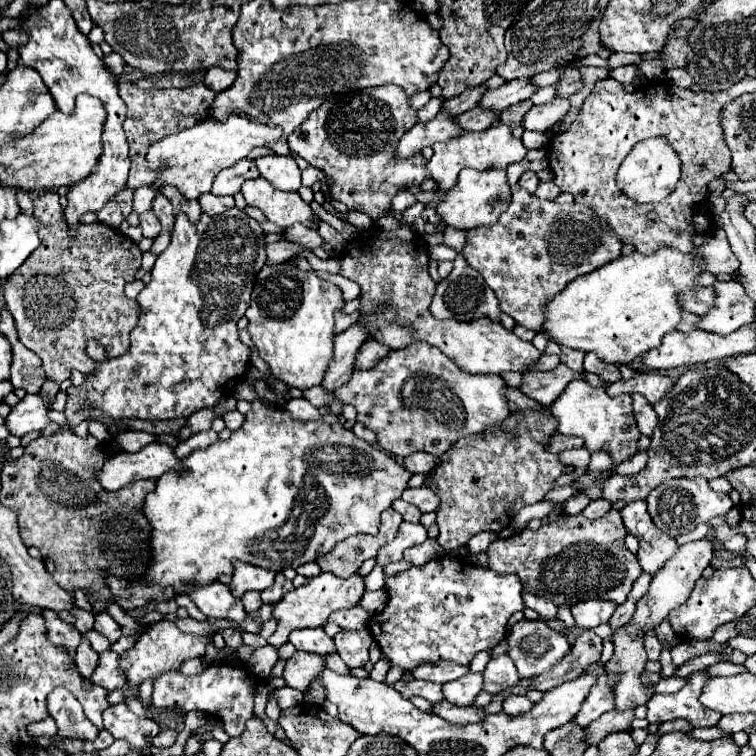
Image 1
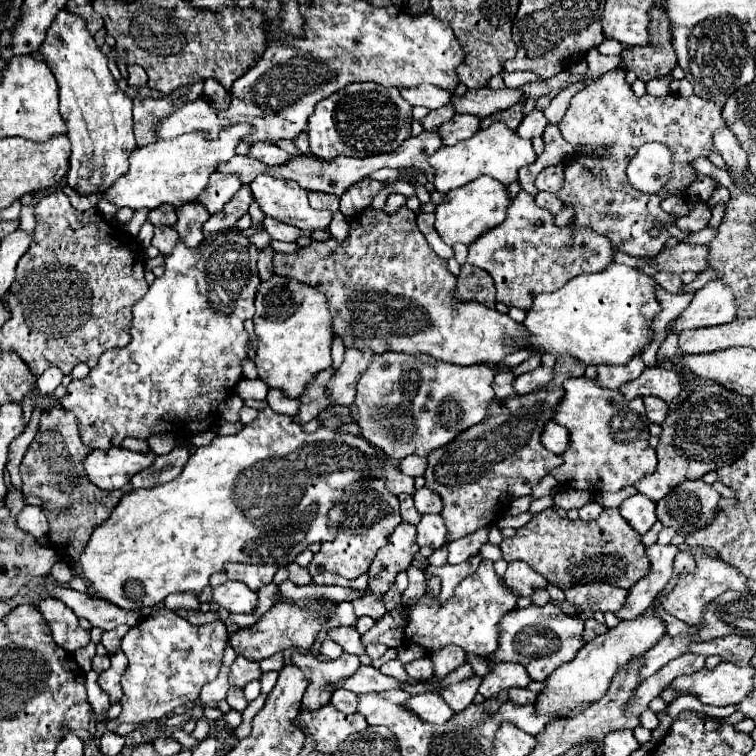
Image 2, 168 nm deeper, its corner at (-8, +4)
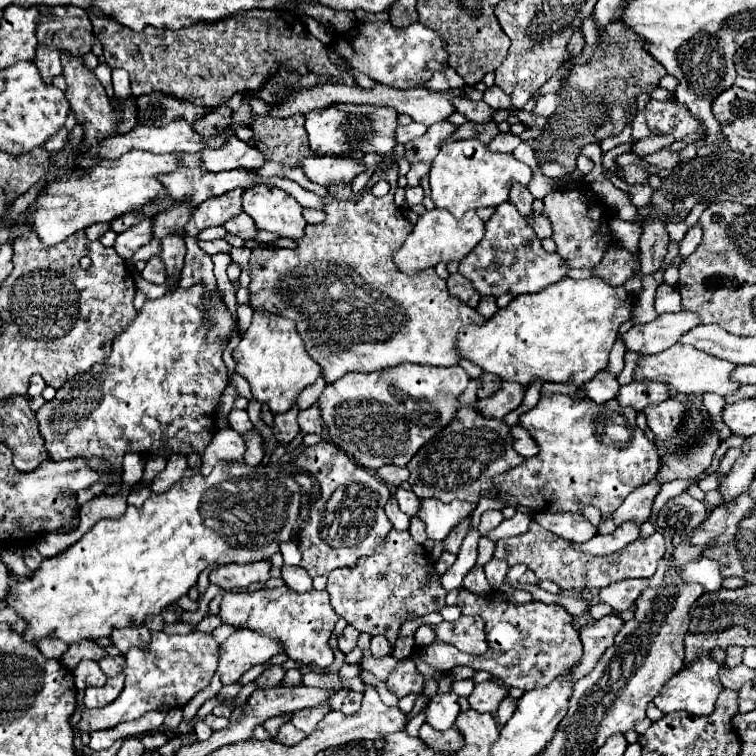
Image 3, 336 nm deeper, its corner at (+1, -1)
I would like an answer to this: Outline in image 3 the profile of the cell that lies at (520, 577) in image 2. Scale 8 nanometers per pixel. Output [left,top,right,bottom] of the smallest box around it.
[483,558,509,588]

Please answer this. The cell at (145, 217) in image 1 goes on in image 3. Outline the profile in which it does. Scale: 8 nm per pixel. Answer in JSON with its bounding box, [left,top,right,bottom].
[141,256,165,284]

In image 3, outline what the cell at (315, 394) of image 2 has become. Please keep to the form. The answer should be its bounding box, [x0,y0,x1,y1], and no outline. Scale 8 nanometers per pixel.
[273,408,299,444]

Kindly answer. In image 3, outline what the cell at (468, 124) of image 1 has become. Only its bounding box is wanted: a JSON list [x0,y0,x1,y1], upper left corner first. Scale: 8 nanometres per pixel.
[404,120,455,186]

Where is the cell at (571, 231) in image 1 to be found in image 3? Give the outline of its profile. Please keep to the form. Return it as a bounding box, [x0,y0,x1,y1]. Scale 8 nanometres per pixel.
[459,202,569,296]

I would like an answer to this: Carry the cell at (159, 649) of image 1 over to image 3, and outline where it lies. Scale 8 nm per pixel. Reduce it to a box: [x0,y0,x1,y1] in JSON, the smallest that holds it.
[75,632,217,738]

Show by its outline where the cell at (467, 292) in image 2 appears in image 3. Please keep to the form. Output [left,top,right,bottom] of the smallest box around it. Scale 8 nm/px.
[447,272,481,308]

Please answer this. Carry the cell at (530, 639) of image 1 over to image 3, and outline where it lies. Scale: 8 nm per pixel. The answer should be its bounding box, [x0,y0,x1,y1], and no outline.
[415,588,581,690]

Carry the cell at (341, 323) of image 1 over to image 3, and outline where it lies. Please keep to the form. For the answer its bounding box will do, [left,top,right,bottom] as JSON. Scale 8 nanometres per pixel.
[297,378,325,410]

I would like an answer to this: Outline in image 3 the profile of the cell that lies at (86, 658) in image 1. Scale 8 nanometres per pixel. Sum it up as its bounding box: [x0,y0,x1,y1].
[73,660,107,688]

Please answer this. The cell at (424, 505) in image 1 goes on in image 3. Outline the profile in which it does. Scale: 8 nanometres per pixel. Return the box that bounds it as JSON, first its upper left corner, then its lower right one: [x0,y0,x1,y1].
[417,498,477,542]

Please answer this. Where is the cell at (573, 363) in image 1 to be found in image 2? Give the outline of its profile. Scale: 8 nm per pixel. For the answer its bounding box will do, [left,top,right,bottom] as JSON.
[424,355,586,565]

